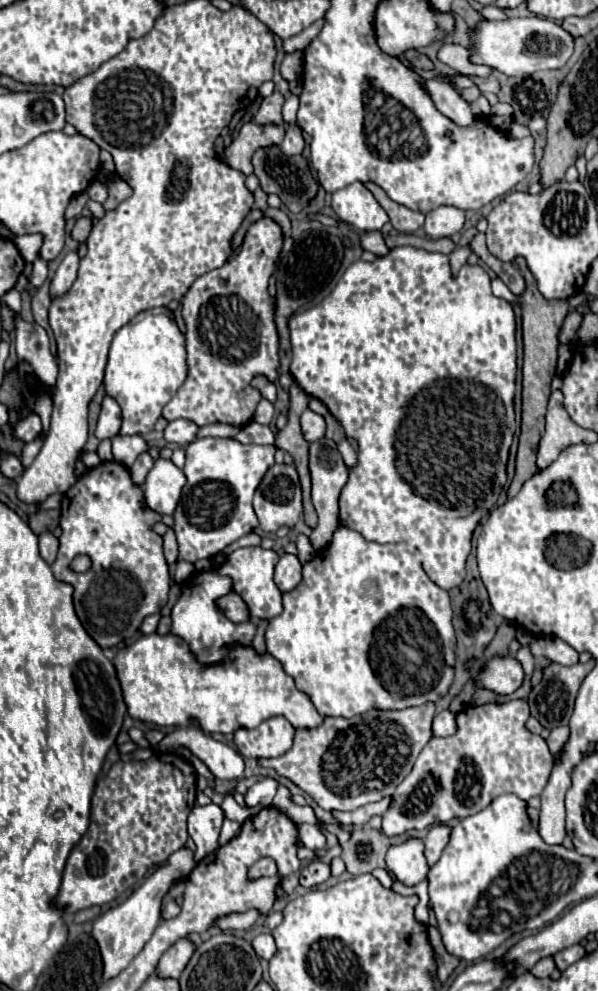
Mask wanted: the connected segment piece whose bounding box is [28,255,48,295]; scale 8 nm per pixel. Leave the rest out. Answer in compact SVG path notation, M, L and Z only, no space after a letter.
M36 255L36 259L34 259L34 271L32 271L32 281L30 281L30 287L28 287L30 295L34 295L38 291L38 287L44 283L46 275L48 275L48 263L40 255Z

